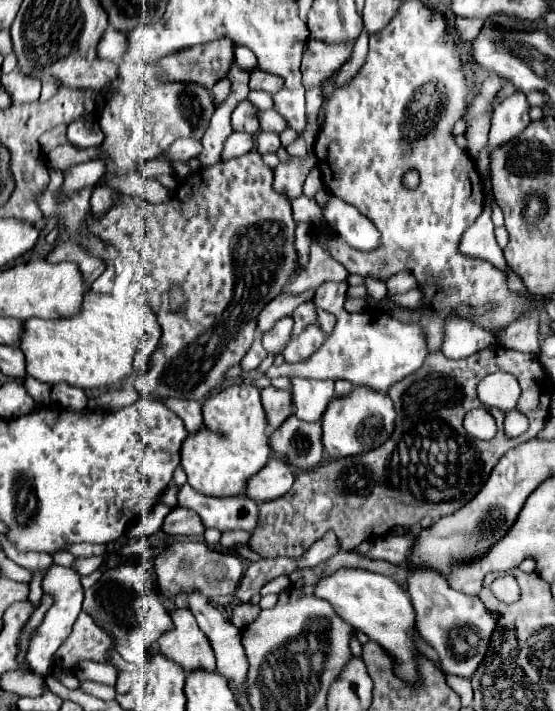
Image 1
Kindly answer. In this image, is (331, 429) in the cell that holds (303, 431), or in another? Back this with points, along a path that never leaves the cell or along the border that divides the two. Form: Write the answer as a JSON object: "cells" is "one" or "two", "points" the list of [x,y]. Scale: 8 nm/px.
{"cells":"two","points":[[321,421],[321,441],[323,444],[323,453],[325,458]]}

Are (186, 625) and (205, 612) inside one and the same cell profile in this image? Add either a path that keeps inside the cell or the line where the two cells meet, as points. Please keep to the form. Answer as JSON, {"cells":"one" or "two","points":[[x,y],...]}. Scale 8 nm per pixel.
{"cells":"two","points":[[188,608],[196,617],[200,630],[206,634],[211,647],[214,649],[216,669]]}

